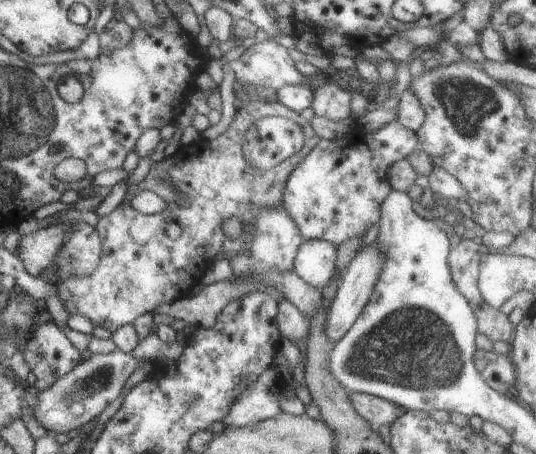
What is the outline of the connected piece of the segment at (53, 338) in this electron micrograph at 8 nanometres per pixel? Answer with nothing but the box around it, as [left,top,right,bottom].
[21,310,83,391]

